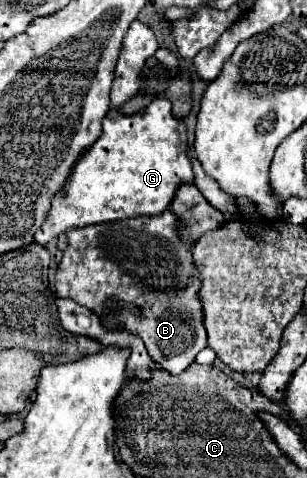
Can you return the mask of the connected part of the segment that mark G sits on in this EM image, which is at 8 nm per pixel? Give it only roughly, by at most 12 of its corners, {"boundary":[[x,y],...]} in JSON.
{"boundary":[[169,99],[107,115],[35,233],[161,215],[195,175]]}

